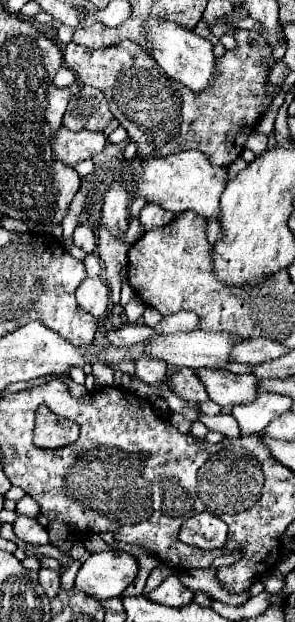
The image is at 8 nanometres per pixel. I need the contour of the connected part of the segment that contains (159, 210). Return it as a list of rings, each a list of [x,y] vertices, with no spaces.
[[[147,203],[147,205],[141,209],[141,223],[143,223],[145,231],[149,231],[149,229],[153,229],[153,227],[163,227],[163,225],[171,223],[173,217],[175,217],[175,215],[173,215],[171,211],[163,209],[163,207],[157,205],[157,203]]]

